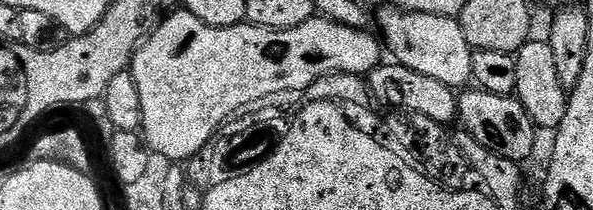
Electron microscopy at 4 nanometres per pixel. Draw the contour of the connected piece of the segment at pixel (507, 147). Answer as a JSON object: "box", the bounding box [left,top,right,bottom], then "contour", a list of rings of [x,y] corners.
{"box":[457,87,539,163],"contour":[[[476,87],[465,92],[462,92],[457,98],[459,125],[462,125],[473,136],[470,138],[476,144],[482,145],[487,151],[508,161],[525,163],[537,145],[539,130],[516,96],[491,95]]]}

